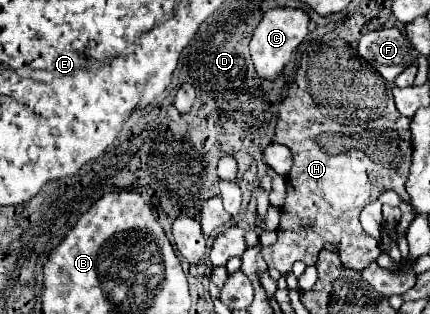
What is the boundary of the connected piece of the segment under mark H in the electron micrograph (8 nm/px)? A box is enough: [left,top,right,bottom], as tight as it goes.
[261,38,411,276]

